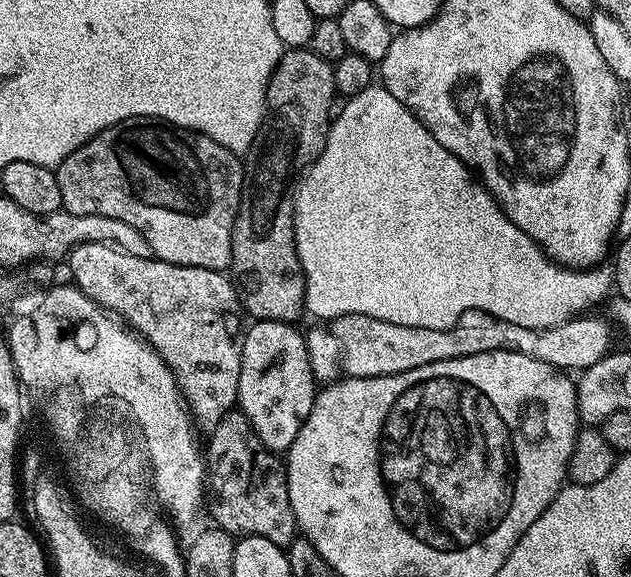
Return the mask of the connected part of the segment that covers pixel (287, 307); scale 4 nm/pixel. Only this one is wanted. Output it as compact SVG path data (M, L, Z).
M309 47L292 48L283 51L280 62L276 66L276 70L272 74L272 78L268 82L268 91L266 91L266 112L262 116L262 125L256 134L256 138L252 142L250 151L244 156L244 175L242 178L242 201L238 207L236 214L236 222L232 230L232 272L236 277L237 287L240 289L240 304L244 309L247 317L259 320L285 320L287 322L297 321L298 315L303 315L306 307L306 275L302 272L302 267L298 261L296 254L296 242L294 241L294 198L300 187L300 177L305 173L306 169L313 165L314 161L321 157L324 146L326 145L326 136L330 133L332 123L332 111L330 107L336 101L336 93L334 90L334 66L333 63L324 58L320 58L320 54L310 51Z

